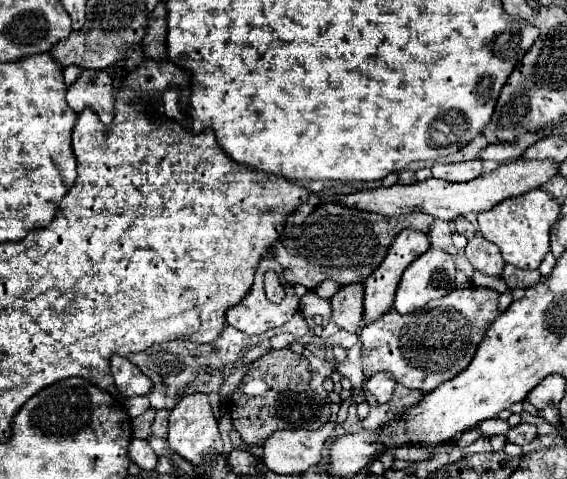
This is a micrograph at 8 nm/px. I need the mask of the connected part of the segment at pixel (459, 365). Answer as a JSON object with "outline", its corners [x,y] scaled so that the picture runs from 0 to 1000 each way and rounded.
{"outline":[[[834,597],[799,605],[788,618],[760,626],[746,643],[735,643],[714,660],[690,643],[665,672],[647,676],[633,693],[644,785],[690,777],[714,810],[739,810],[746,818],[767,814],[774,802],[817,777],[817,768],[824,768],[824,760],[834,752],[859,685],[880,660],[877,626],[880,610]]]}

